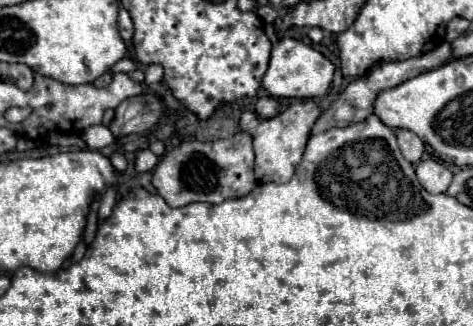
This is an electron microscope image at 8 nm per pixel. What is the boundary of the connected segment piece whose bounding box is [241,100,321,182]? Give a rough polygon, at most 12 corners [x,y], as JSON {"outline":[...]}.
{"outline":[[291,104],[275,118],[253,112],[253,134],[259,182],[287,182],[301,162],[321,108]]}

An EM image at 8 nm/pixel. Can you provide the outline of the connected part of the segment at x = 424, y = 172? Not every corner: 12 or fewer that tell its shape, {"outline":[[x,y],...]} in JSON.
{"outline":[[435,160],[415,166],[417,180],[431,194],[447,192],[451,170]]}

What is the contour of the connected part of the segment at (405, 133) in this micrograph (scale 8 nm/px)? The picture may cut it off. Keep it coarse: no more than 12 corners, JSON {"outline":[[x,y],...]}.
{"outline":[[395,130],[403,156],[417,164],[423,150],[421,138],[411,130]]}

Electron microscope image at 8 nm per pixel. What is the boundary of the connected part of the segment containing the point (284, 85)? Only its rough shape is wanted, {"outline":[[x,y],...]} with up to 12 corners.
{"outline":[[299,40],[271,50],[261,86],[275,98],[319,98],[335,66]]}

